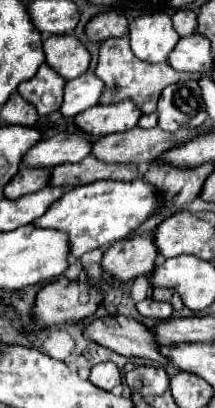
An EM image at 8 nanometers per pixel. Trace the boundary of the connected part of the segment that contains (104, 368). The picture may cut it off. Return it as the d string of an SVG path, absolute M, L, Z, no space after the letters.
M99 362L97 366L91 368L91 374L89 374L89 380L103 388L103 390L117 390L119 384L121 384L121 372L119 368L113 364L113 362Z

